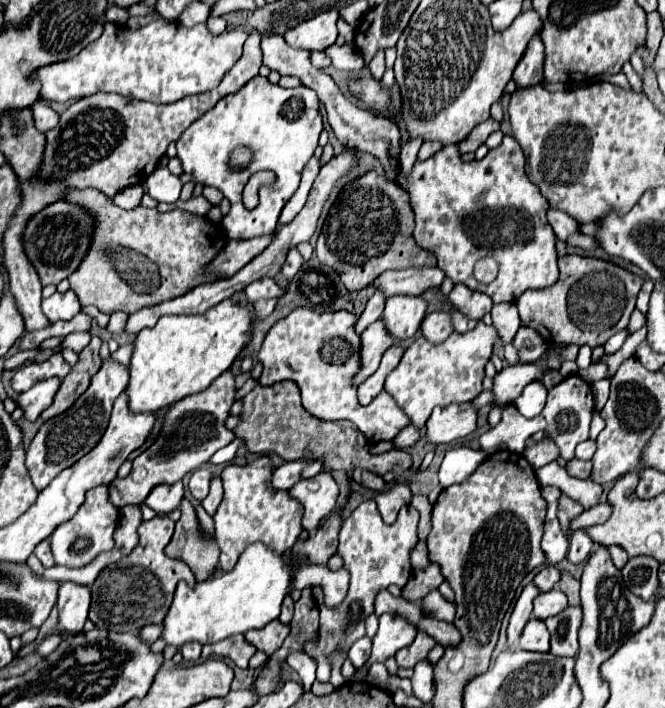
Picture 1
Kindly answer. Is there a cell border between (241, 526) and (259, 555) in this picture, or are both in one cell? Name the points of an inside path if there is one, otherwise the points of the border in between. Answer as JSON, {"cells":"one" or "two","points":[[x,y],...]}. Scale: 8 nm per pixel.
{"cells":"two","points":[[221,572],[232,571],[240,555],[254,543],[261,543],[268,549],[273,549],[276,553],[283,554]]}

